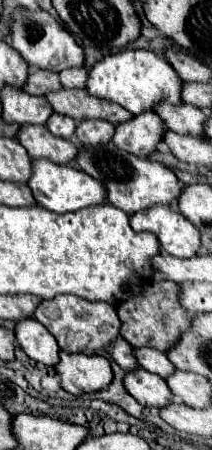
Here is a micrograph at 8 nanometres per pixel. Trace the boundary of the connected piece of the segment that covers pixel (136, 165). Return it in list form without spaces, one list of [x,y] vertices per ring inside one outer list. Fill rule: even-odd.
[[[107,143],[103,147],[79,145],[77,163],[79,163],[81,171],[103,181],[103,185],[107,187],[109,203],[113,203],[127,215],[135,215],[137,211],[143,211],[143,209],[149,209],[155,205],[175,205],[177,195],[181,195],[181,191],[183,191],[183,185],[179,183],[177,175],[169,167],[149,161],[149,159],[135,157],[131,153],[125,153],[125,151],[117,149],[113,143]]]

